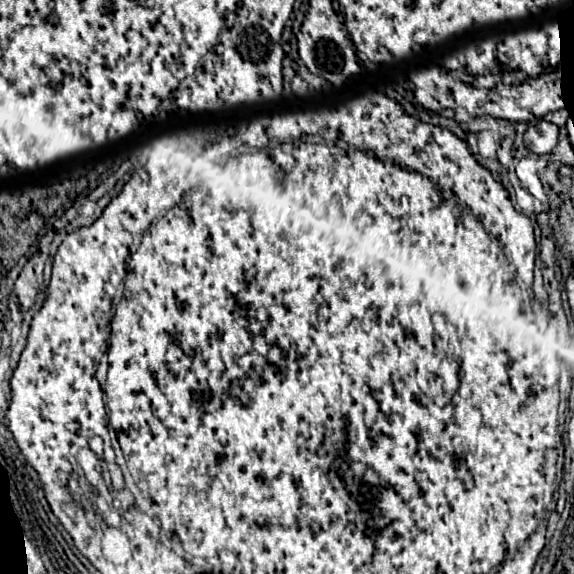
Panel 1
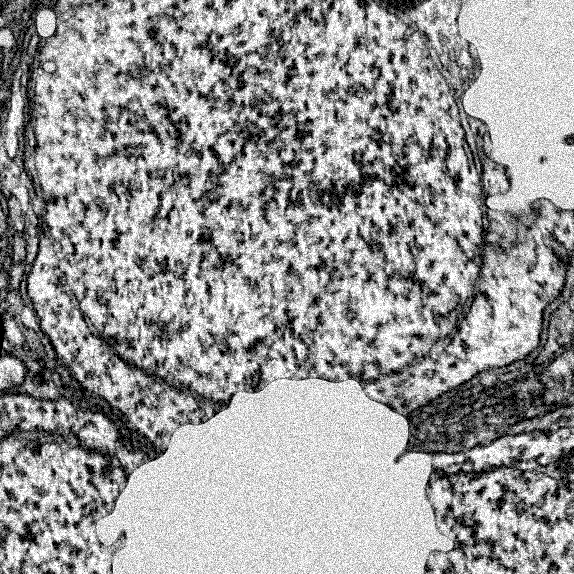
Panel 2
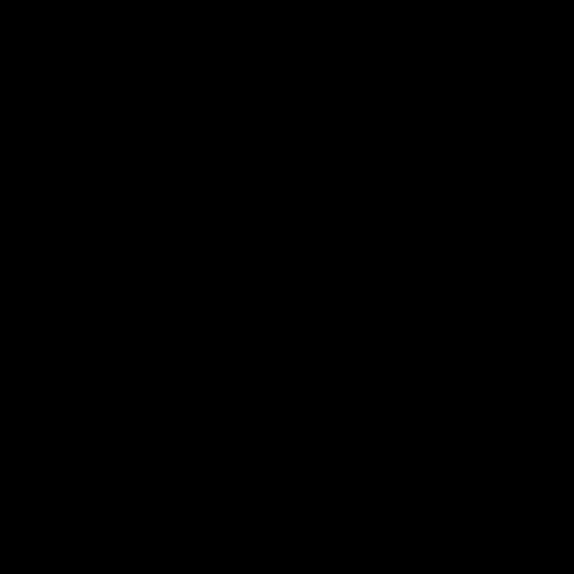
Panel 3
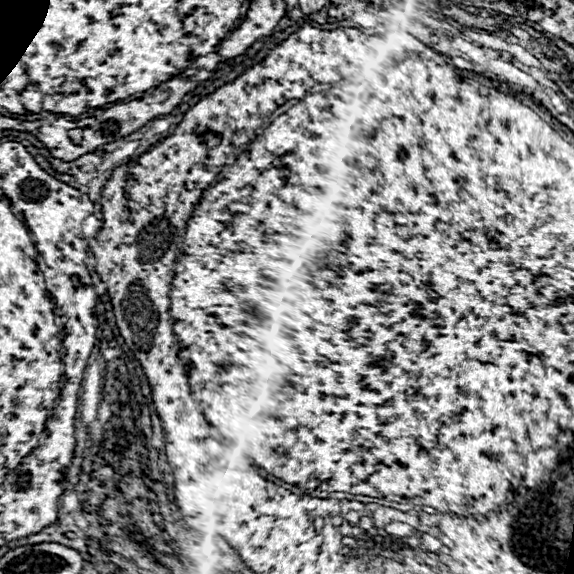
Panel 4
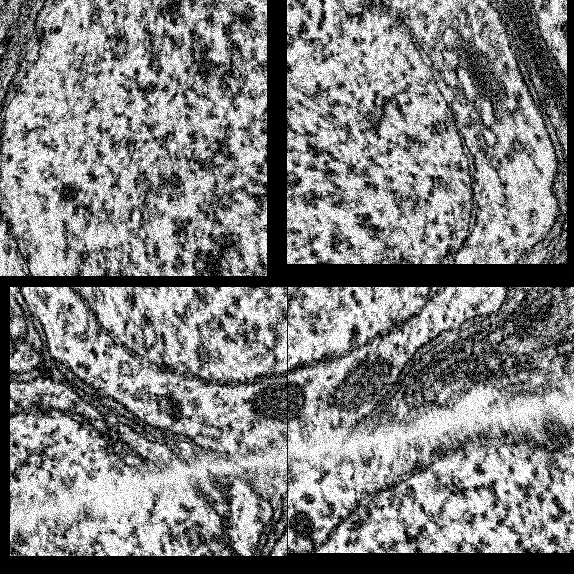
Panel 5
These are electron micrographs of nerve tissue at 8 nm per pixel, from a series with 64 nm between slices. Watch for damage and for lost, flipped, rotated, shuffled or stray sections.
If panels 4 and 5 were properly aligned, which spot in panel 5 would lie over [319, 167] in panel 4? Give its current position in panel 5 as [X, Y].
[148, 293]

